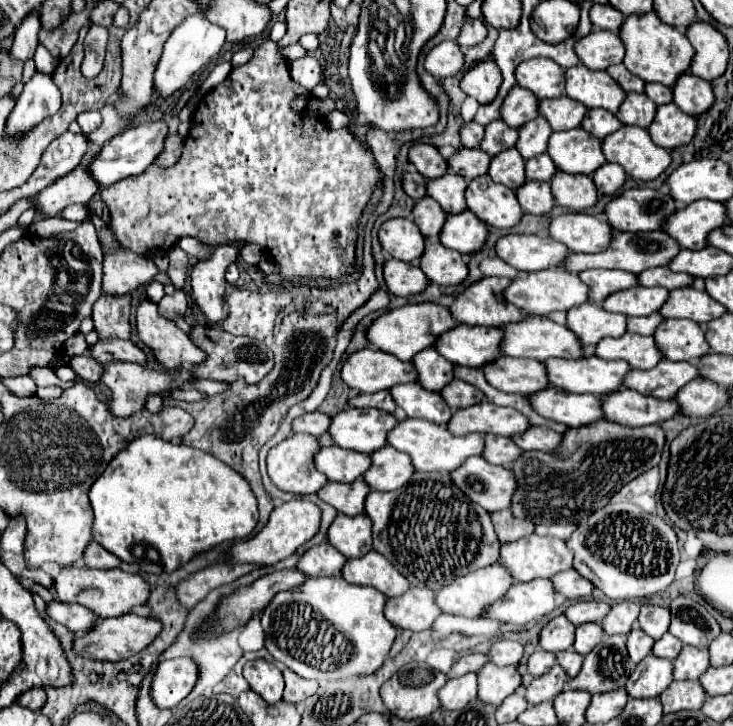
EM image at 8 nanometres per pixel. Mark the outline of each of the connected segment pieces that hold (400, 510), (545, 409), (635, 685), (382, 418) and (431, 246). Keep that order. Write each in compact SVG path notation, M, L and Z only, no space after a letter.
M414 472L412 480L398 490L370 492L370 496L366 496L366 516L372 520L374 550L386 556L412 586L426 586L436 592L442 586L450 584L450 580L456 580L476 568L484 568L498 562L500 542L494 534L488 512L468 500L464 492L452 484L448 474Z
M546 388L546 392L536 392L534 396L528 396L530 406L540 416L566 424L570 428L586 426L602 418L600 398L590 394L570 394L560 388Z
M646 656L632 670L626 692L630 698L658 698L672 682L672 660Z
M344 408L330 422L332 442L340 448L370 454L386 444L386 432L394 428L398 418L378 408Z
M426 240L426 252L418 260L420 270L436 284L460 284L468 276L468 266L460 252L442 248L440 242Z

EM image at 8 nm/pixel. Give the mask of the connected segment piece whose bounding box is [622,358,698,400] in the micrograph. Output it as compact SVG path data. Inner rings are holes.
M662 358L652 370L630 370L622 386L638 390L646 396L666 400L666 398L674 398L674 394L696 376L698 370L694 364L672 362L668 358Z

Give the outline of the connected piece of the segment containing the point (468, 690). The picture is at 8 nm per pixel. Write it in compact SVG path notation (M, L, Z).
M466 674L460 678L450 678L440 690L438 700L444 710L464 708L476 698L476 674Z

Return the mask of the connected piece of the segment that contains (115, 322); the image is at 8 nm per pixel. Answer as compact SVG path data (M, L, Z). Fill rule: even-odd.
M102 292L94 304L92 320L100 338L130 338L130 294L106 296Z

